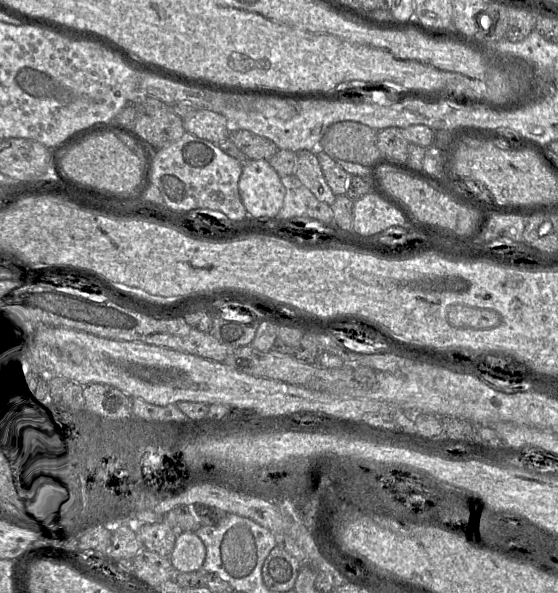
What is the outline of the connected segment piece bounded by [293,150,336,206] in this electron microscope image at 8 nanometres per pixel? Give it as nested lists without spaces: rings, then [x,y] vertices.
[[[299,150],[296,152],[294,174],[321,202],[332,205],[336,196],[333,194],[323,175],[315,151]]]

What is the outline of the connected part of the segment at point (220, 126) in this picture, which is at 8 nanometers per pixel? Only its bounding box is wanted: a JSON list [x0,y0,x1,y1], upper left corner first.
[182,109,229,144]

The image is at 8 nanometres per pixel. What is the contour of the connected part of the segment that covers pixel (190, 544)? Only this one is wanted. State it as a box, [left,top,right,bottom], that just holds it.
[168,532,206,572]

